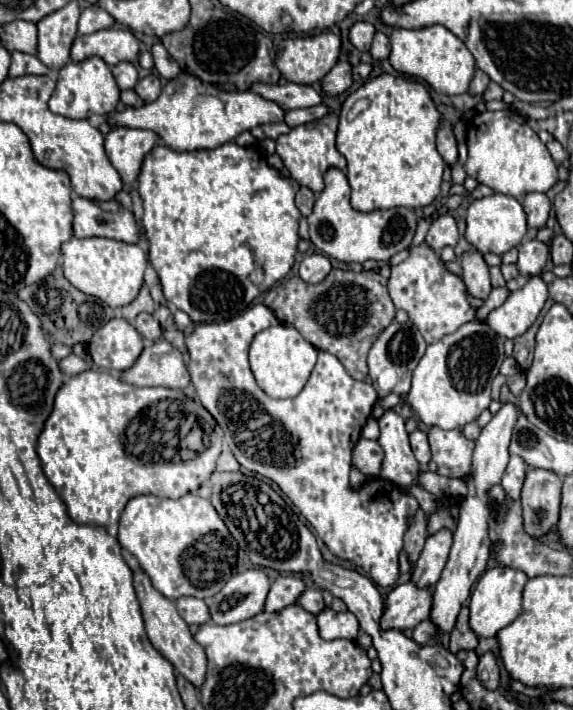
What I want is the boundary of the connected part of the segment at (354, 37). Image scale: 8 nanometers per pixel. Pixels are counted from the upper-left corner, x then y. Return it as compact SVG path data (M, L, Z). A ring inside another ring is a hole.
M360 21L360 23L354 23L354 25L352 25L352 29L350 29L350 33L348 33L348 39L350 39L350 43L352 43L358 51L368 51L370 45L372 45L374 33L376 33L374 25Z

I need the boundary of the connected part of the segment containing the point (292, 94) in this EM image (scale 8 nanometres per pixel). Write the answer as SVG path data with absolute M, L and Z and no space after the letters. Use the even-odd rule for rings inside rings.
M284 83L284 85L252 85L252 93L258 93L260 97L278 103L282 109L300 109L300 107L312 107L322 101L322 95L316 93L308 85L298 83Z

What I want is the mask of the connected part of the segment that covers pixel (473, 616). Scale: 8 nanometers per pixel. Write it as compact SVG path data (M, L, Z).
M494 567L482 573L470 595L470 629L478 637L494 637L504 625L510 625L520 615L522 589L528 577L518 569Z

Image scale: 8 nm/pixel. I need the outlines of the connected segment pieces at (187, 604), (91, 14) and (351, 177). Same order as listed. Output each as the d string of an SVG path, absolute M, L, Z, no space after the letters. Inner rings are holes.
M180 597L176 599L178 613L188 625L204 625L210 621L208 605L198 597Z
M90 5L90 7L82 9L82 13L80 13L78 33L90 35L90 33L96 33L100 29L108 29L112 25L114 25L114 19L104 9L100 9L98 5Z
M382 73L352 91L340 109L336 149L348 161L348 181L352 187L352 207L356 211L376 211L390 207L420 209L430 205L440 193L444 161L436 151L436 129L442 121L436 103L422 83L406 77ZM358 99L368 99L368 109L348 121L348 111Z

